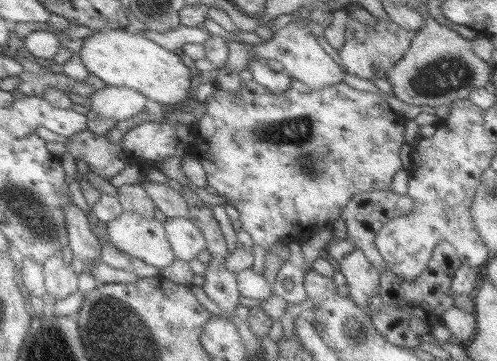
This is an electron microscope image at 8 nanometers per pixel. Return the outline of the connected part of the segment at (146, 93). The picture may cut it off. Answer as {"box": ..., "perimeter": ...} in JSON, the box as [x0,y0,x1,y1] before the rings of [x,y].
{"box":[76,29,193,109],"perimeter":[[[129,29],[96,30],[84,38],[82,49],[76,53],[87,72],[94,74],[105,85],[134,90],[146,101],[150,100],[171,109],[193,97],[190,70],[184,66],[176,52],[166,50]]]}

